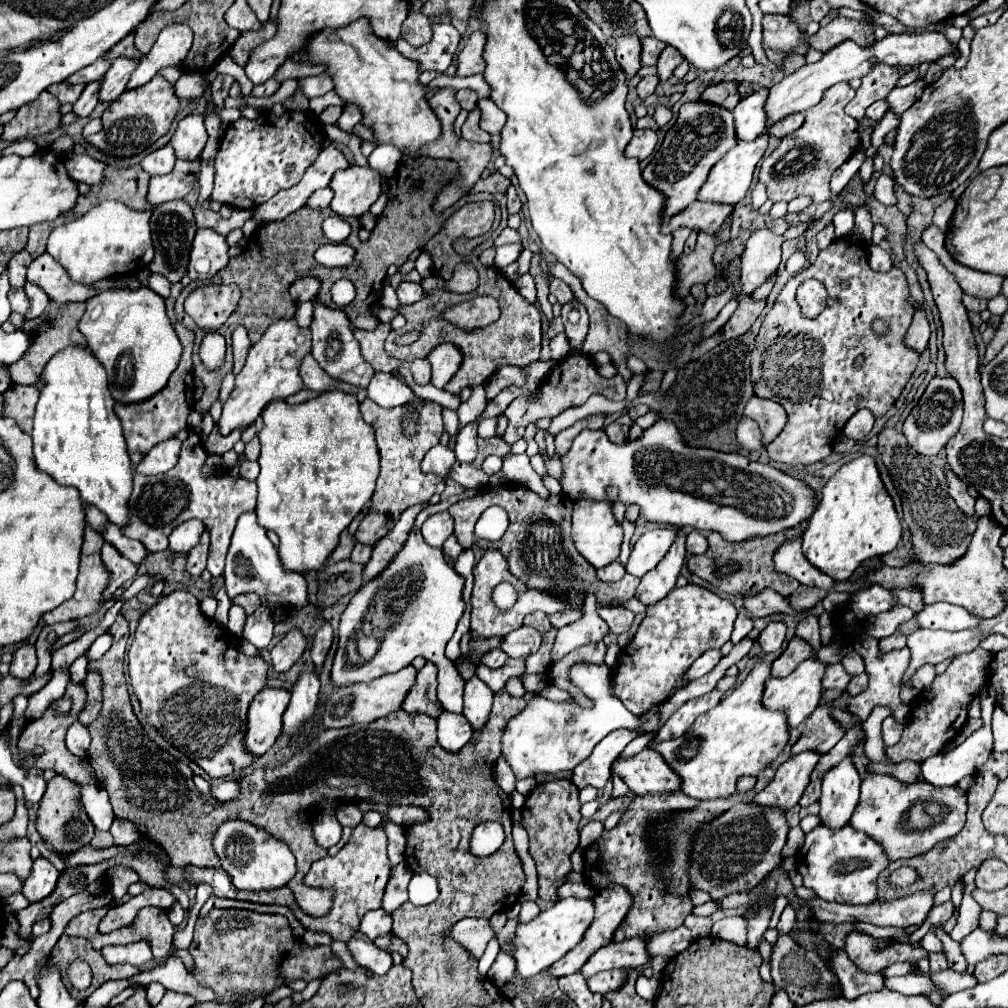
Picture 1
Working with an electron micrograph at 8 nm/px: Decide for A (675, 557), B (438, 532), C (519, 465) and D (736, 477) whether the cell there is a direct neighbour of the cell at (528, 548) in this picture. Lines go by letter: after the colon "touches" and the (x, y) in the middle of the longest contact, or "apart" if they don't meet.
A: touches (637, 587)
B: touches (453, 521)
C: touches (529, 489)
D: touches (568, 497)

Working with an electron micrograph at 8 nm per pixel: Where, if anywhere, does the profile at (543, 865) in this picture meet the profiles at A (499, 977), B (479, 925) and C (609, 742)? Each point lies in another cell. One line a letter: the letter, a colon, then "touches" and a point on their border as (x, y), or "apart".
A: apart
B: apart
C: touches (575, 785)

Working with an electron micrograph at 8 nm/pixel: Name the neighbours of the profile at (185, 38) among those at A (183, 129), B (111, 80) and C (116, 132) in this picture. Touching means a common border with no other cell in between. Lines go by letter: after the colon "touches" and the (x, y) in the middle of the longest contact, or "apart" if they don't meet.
A: apart
B: touches (131, 73)
C: touches (142, 85)

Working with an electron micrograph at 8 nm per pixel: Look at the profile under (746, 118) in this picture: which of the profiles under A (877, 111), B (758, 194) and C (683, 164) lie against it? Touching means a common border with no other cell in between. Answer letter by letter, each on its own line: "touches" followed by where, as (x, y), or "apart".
A: apart
B: apart
C: touches (733, 126)

